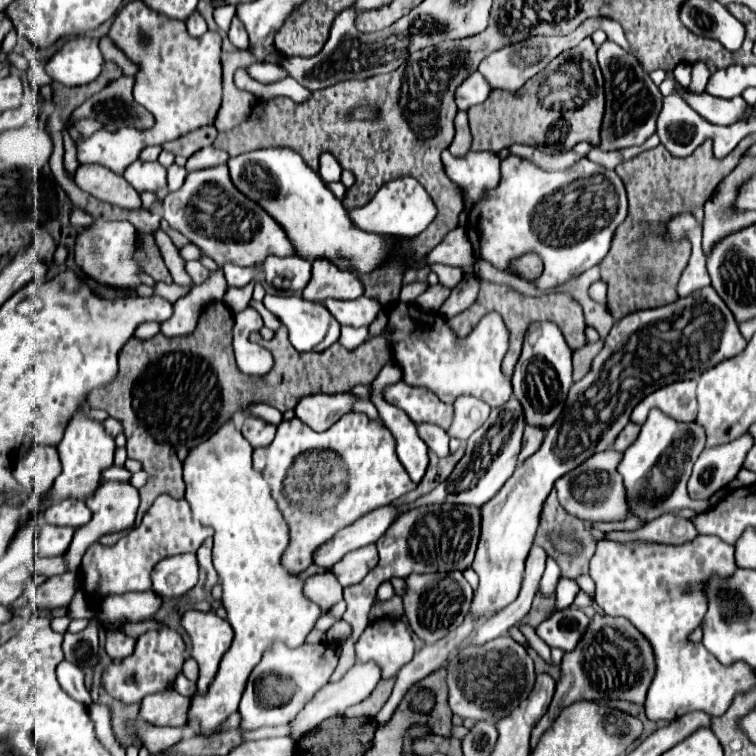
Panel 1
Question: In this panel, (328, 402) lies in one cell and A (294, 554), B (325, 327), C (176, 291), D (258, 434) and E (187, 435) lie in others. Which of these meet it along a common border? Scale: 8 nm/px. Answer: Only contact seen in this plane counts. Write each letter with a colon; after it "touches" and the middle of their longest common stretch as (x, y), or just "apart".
A: touches (320, 431)
B: apart
C: apart
D: apart
E: touches (318, 393)

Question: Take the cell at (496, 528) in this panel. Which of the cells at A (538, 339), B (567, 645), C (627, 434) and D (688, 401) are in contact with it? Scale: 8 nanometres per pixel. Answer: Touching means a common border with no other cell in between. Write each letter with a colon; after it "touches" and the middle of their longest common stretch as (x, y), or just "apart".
A: touches (563, 408)
B: apart
C: touches (619, 432)
D: touches (658, 389)

